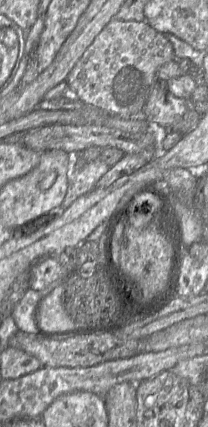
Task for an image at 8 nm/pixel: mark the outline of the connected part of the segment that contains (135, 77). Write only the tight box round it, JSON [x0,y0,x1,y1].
[66,18,174,117]

